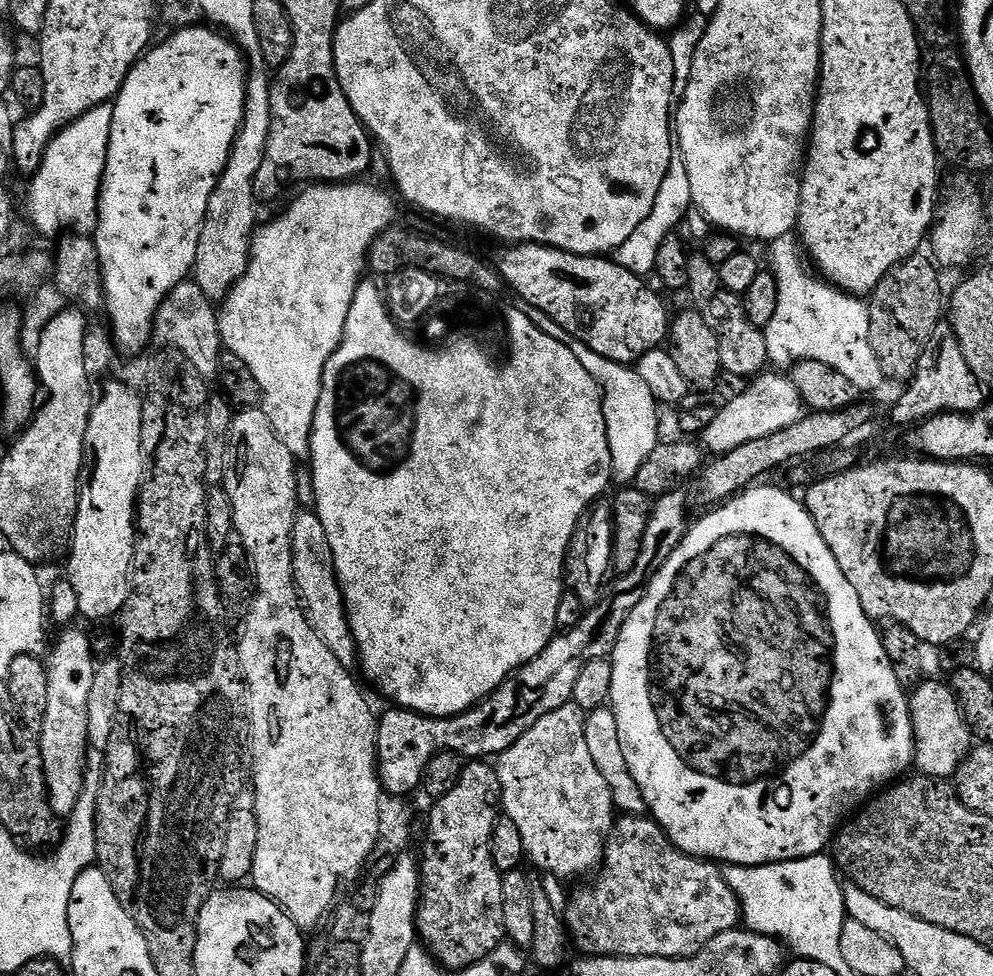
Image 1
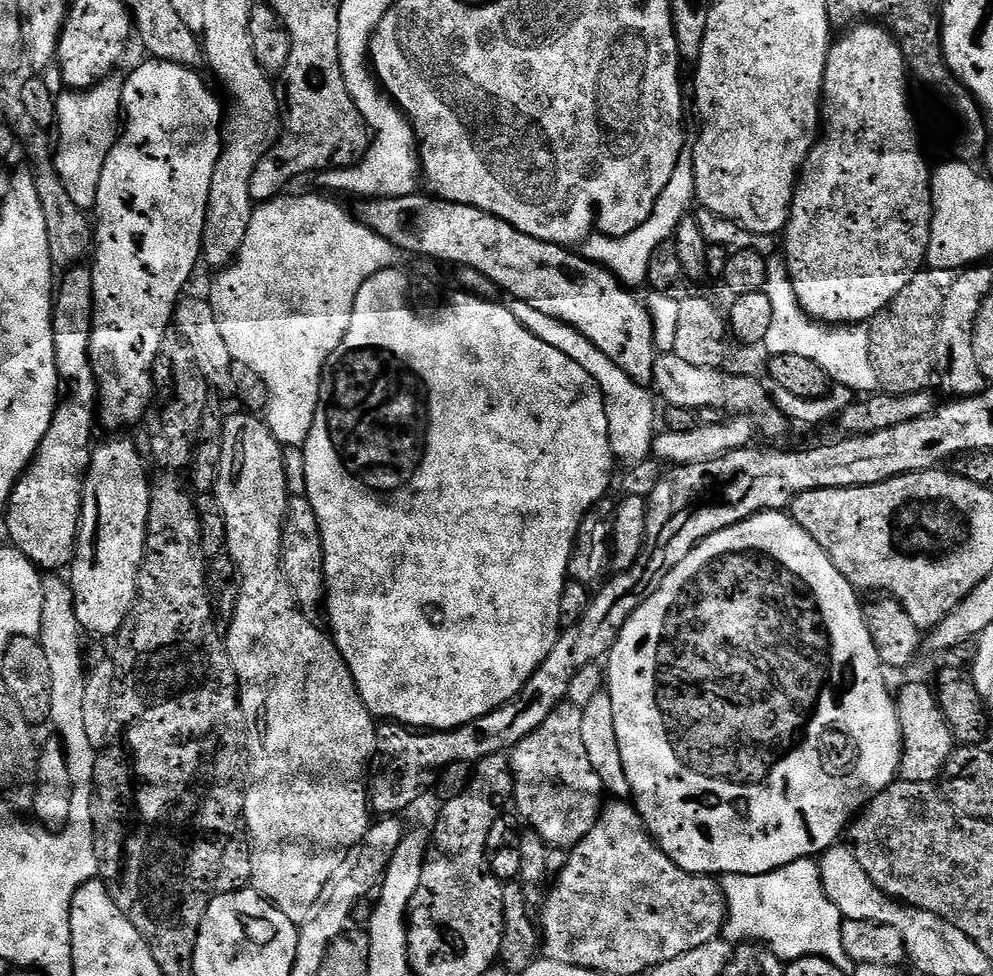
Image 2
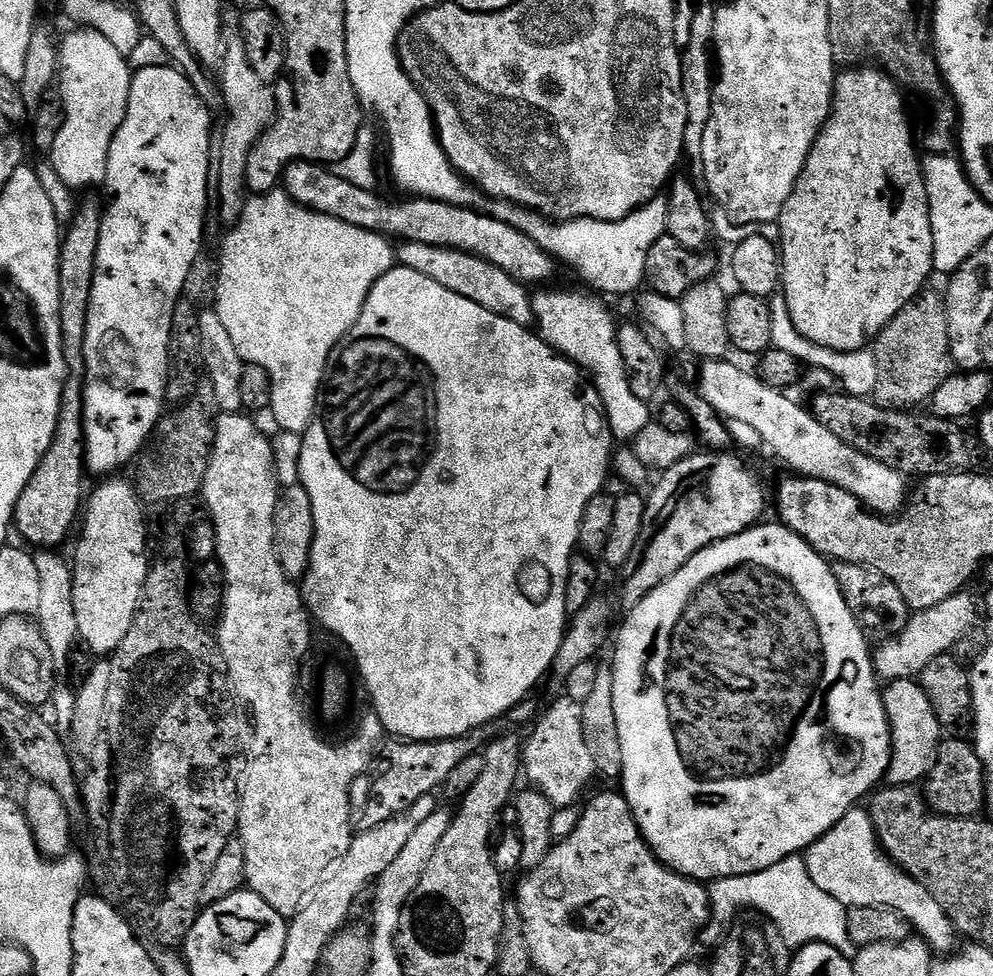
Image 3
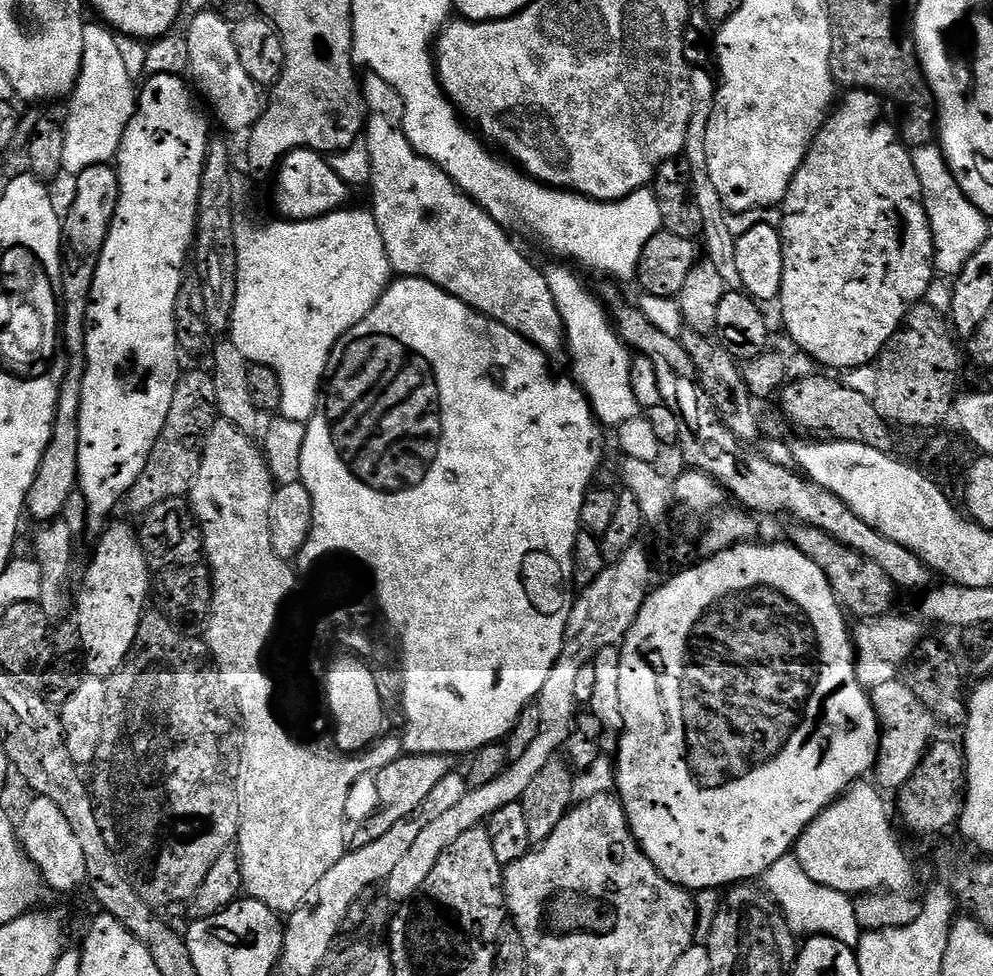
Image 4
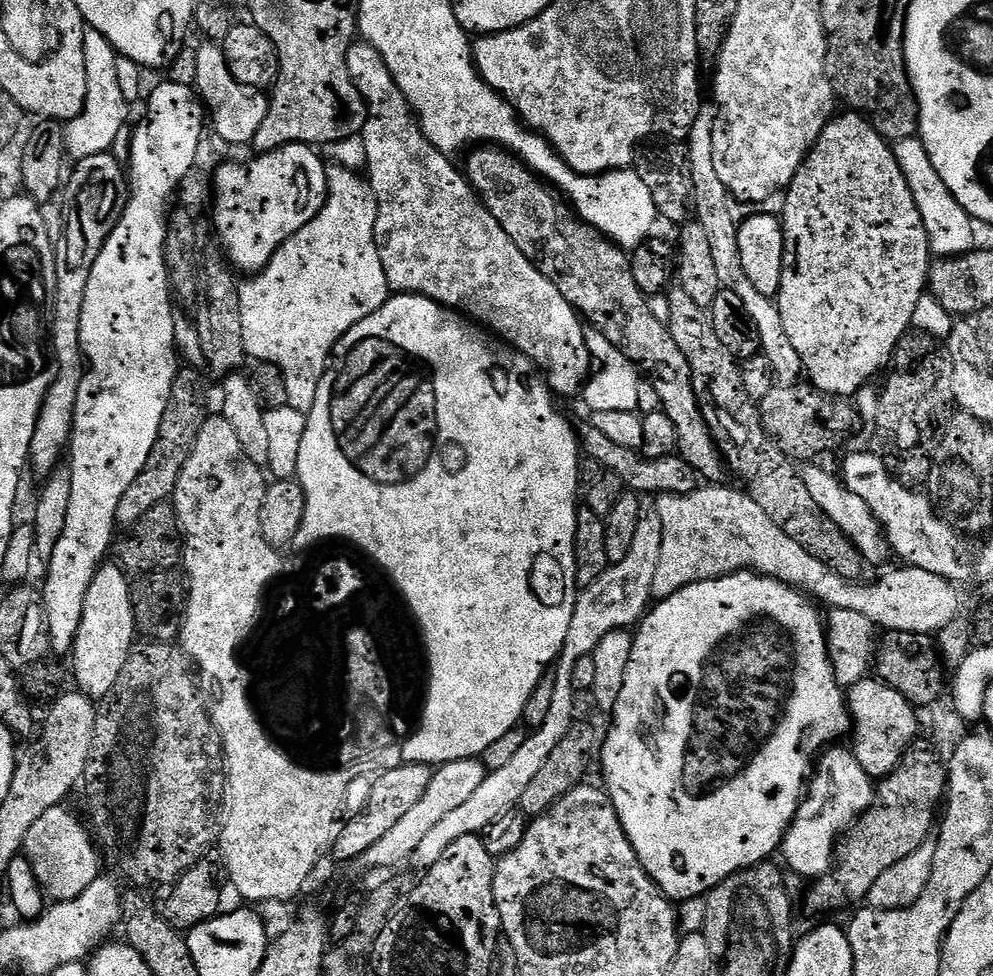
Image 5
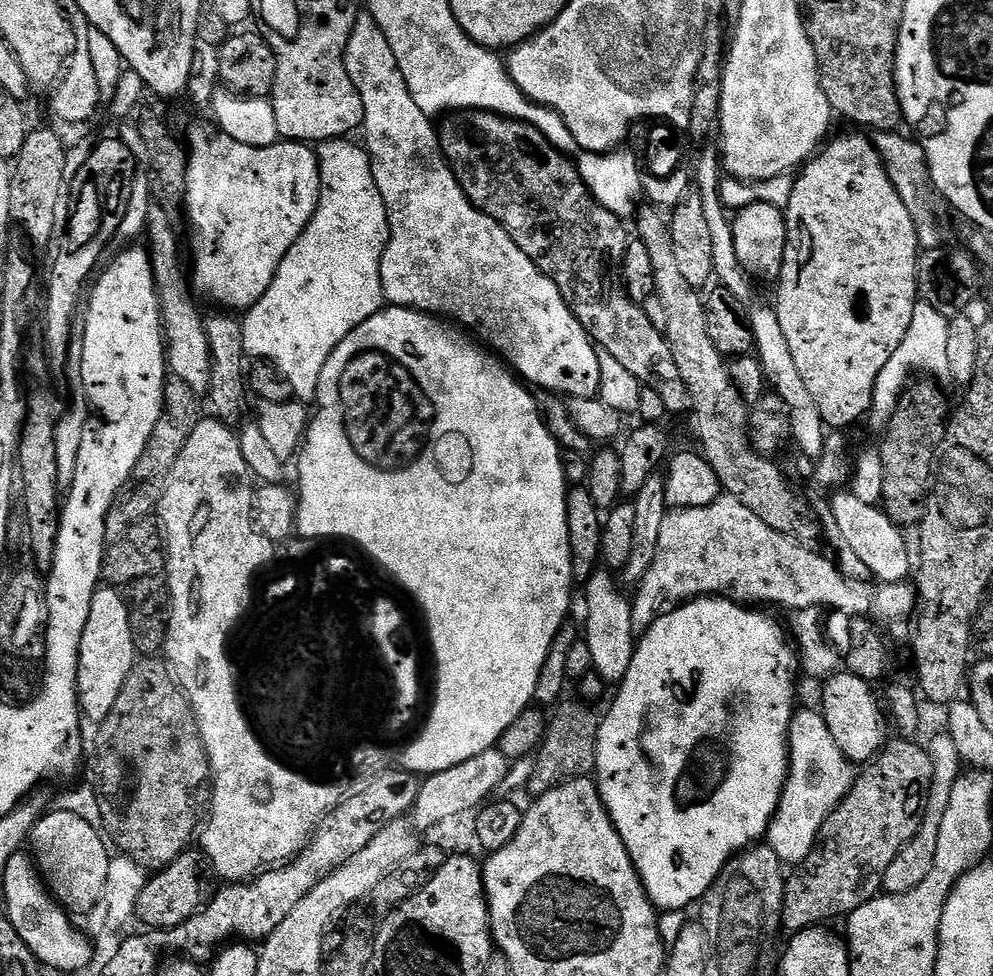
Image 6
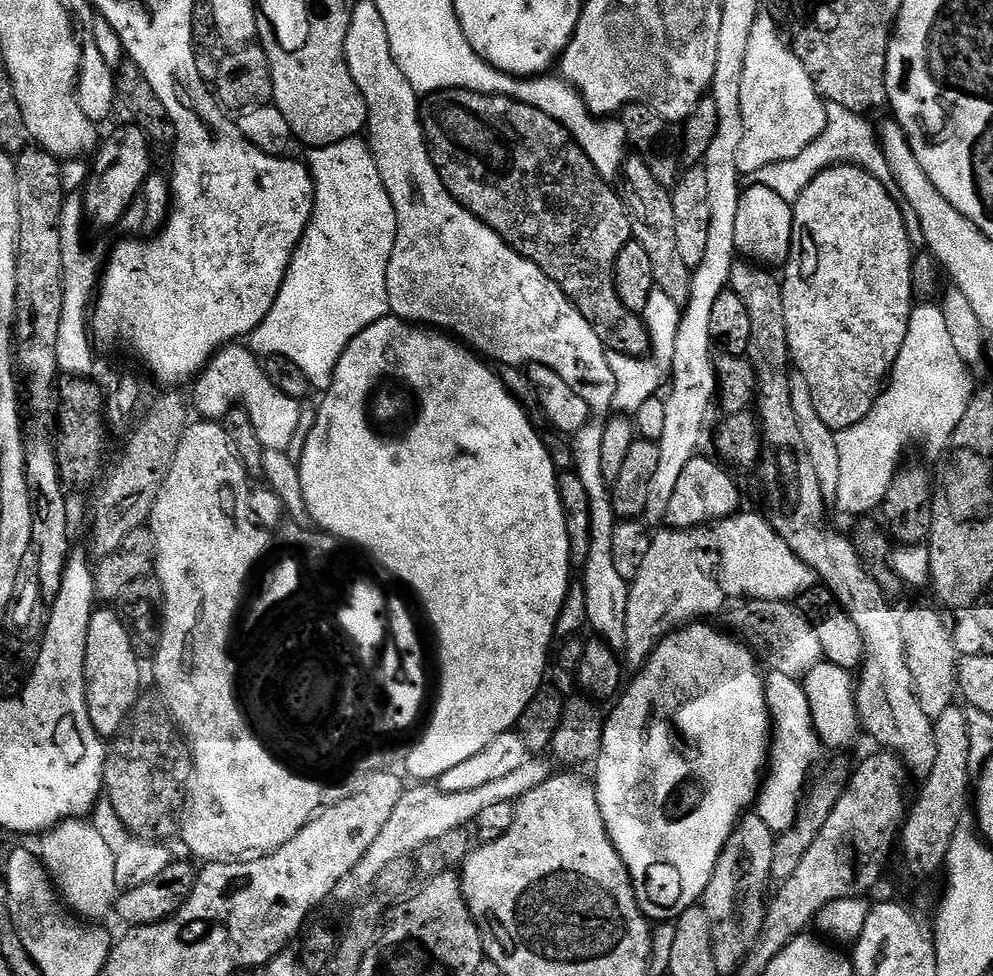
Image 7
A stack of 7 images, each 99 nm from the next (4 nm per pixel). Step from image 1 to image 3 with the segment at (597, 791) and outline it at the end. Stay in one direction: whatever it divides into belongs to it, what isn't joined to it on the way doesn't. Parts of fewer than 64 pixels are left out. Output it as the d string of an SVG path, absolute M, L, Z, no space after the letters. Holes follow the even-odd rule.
M561 695L535 721L531 729L532 737L526 740L522 748L522 772L533 789L541 792L553 808L571 809L572 804L588 788L592 776L597 775L586 738L582 738L583 704L574 702L568 696Z

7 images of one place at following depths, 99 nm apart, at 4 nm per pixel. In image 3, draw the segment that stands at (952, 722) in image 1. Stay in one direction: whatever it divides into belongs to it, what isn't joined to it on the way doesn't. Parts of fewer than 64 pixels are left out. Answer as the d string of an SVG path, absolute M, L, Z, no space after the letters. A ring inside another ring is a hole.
M915 679L887 681L882 695L888 728L892 732L892 757L888 762L887 783L892 786L919 785L936 763L936 750L942 739L934 706L930 706L930 698L926 698L924 687Z

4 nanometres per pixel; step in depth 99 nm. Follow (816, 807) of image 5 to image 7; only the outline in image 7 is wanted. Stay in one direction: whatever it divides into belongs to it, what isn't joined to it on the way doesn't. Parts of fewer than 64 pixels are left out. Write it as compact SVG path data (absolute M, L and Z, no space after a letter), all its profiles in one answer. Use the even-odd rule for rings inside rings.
M769 671L764 681L764 693L768 699L768 714L772 722L770 763L754 801L754 812L762 818L762 822L766 822L766 826L770 826L772 833L779 834L795 826L796 815L809 783L808 775L820 760L822 745L816 725L812 723L806 690L797 677Z

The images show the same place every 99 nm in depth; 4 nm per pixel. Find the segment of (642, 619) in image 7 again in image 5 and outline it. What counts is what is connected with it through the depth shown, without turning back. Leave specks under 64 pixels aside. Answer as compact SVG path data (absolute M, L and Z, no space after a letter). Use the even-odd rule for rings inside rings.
M700 486L684 496L661 495L655 501L662 530L662 558L658 558L652 587L657 601L694 582L747 570L789 584L813 601L828 604L829 609L855 610L870 618L877 629L889 632L939 634L961 615L959 587L953 581L907 566L899 566L873 584L842 578L818 562L810 550L802 550L786 530L774 526L747 492L728 487Z

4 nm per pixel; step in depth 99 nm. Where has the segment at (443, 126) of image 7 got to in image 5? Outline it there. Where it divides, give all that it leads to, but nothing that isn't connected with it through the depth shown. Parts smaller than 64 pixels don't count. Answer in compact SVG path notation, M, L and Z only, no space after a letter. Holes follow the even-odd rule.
M476 146L467 153L467 156L468 183L476 191L480 203L490 214L494 214L494 218L500 223L502 230L506 230L514 246L522 249L526 259L558 287L559 293L570 302L580 316L595 331L603 334L615 348L622 350L622 354L626 354L626 358L630 358L632 364L653 376L649 377L658 390L661 409L668 415L670 422L674 422L674 430L678 430L679 457L693 467L701 481L712 486L723 485L726 465L716 448L716 440L710 434L704 416L700 412L700 404L696 400L692 385L690 362L686 362L686 354L678 350L678 342L674 342L667 323L652 313L652 308L648 305L651 304L649 297L645 296L642 290L638 290L638 282L634 282L631 257L619 245L601 236L595 227L579 220L566 203L565 197L555 187L545 183L520 157L513 156L511 152L499 146Z

